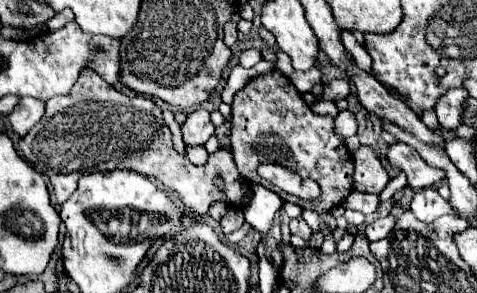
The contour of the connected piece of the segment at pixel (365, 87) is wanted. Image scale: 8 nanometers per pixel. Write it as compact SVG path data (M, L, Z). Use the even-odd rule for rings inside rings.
M353 65L353 73L357 73L357 81L353 81L357 99L369 113L375 113L377 117L393 117L393 121L405 125L409 133L417 133L421 141L433 141L433 145L441 145L441 149L445 147L445 141L435 137L431 129L415 115L409 105L391 97L377 79L373 81L373 77L361 71L357 65Z

